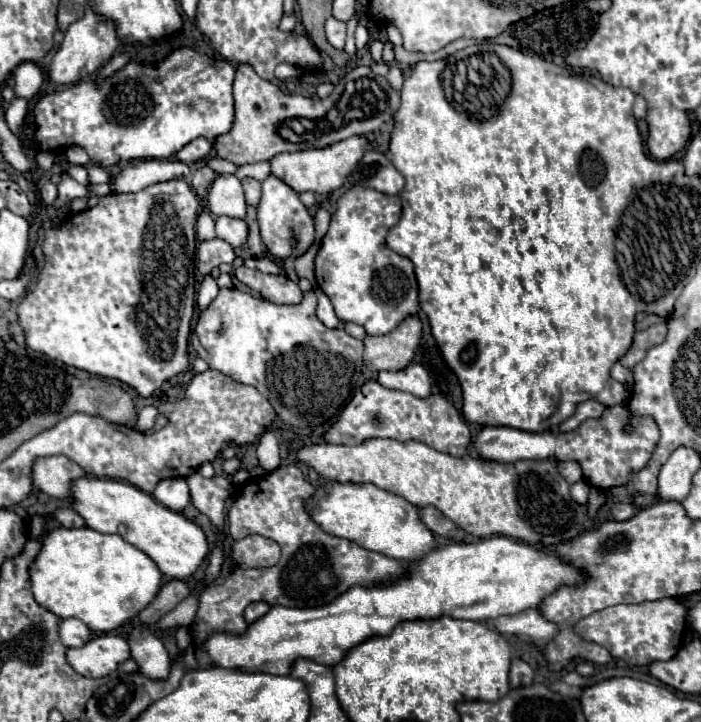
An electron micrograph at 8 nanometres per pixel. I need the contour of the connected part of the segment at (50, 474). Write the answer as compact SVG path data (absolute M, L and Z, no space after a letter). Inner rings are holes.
M54 455L54 457L40 457L32 465L32 483L58 499L68 499L70 495L70 481L76 477L86 475L74 461L70 461L64 455Z

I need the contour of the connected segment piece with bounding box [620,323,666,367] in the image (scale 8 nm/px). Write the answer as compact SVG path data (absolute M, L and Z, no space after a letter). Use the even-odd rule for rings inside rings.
M664 323L652 325L648 329L644 329L644 331L638 331L634 335L634 343L632 343L628 355L624 355L620 361L626 367L634 367L636 363L640 363L640 359L644 359L648 349L652 349L654 345L660 345L664 341L664 335L666 335L666 325Z

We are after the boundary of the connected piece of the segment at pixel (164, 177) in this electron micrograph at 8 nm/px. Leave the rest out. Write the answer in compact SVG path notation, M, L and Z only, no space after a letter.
M130 161L120 171L110 175L110 187L118 193L136 193L152 183L178 179L190 173L190 165L182 161Z

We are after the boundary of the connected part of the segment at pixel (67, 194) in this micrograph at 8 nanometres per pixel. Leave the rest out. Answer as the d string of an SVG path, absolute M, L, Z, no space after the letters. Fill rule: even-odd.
M64 175L62 181L58 183L58 199L64 203L70 203L76 197L86 197L86 193L88 193L86 185L80 185L78 181L74 181L68 175Z

